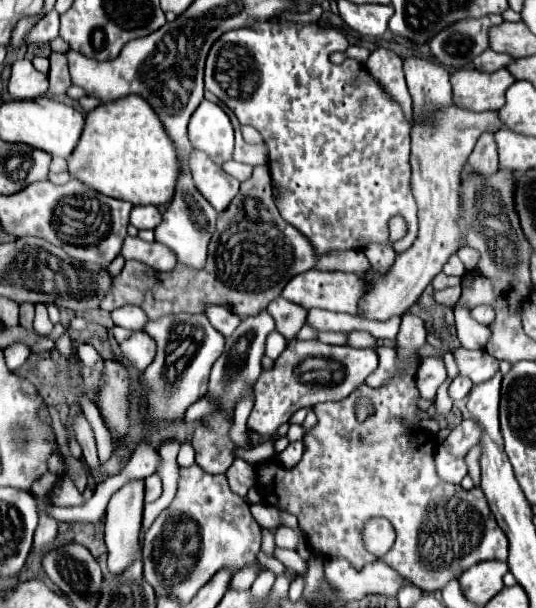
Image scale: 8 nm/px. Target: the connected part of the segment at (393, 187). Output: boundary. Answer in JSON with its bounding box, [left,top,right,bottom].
[205,21,417,257]

